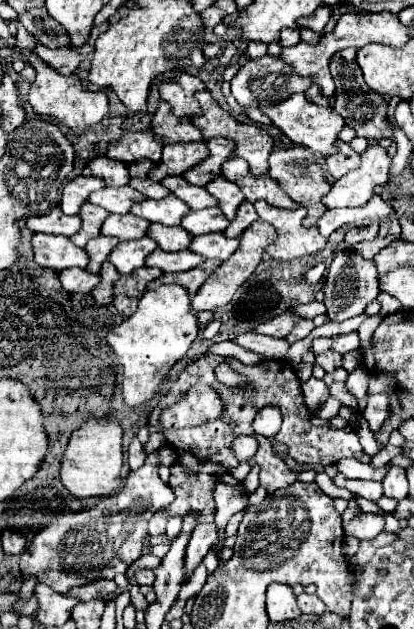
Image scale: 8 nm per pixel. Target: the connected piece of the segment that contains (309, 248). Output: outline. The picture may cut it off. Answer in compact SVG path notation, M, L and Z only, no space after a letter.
M257 200L255 210L263 222L269 222L277 230L277 240L265 248L265 252L275 260L295 260L305 254L313 254L327 242L317 228L305 228L301 224L307 214L303 208L283 210L267 204L265 200Z

